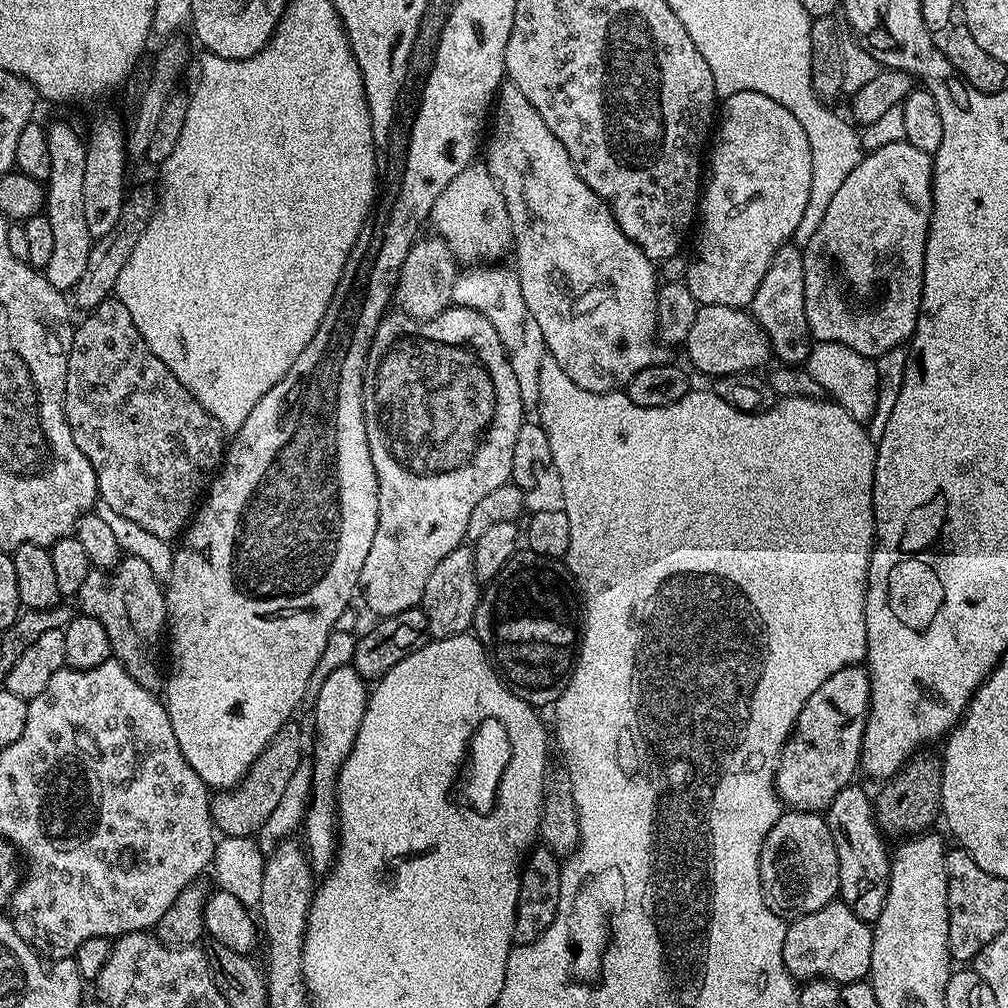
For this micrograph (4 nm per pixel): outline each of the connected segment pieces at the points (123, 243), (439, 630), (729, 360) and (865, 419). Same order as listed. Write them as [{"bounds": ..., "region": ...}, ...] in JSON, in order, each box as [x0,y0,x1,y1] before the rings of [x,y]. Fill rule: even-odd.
[{"bounds":[70,184,158,310],"region":[[[140,184],[137,188],[129,187],[124,197],[122,214],[116,223],[116,231],[109,236],[101,236],[95,241],[90,250],[90,262],[86,262],[86,271],[82,278],[78,278],[76,287],[71,289],[70,296],[83,310],[91,310],[98,307],[104,300],[113,295],[118,274],[122,274],[122,266],[126,266],[126,258],[130,258],[130,250],[138,246],[138,238],[142,238],[142,230],[150,226],[150,218],[154,214],[158,203],[158,192],[155,187],[148,184]]]},{"bounds":[419,546,481,640],"region":[[[461,546],[450,550],[438,566],[434,566],[434,574],[426,578],[426,590],[422,594],[419,607],[426,614],[429,633],[441,640],[447,636],[463,636],[472,628],[472,620],[476,616],[476,607],[480,605],[481,581],[474,574],[474,558],[471,547]]]},{"bounds":[687,305,770,378],"region":[[[699,305],[694,326],[690,326],[687,348],[689,362],[707,378],[750,372],[770,360],[768,336],[751,311],[730,306]]]},{"bounds":[806,340,878,425],"region":[[[821,340],[809,347],[806,370],[810,378],[822,386],[824,396],[833,404],[842,406],[850,418],[867,425],[875,417],[878,406],[878,370],[873,357],[858,354],[858,350],[850,350],[850,346],[842,346],[838,342]]]}]

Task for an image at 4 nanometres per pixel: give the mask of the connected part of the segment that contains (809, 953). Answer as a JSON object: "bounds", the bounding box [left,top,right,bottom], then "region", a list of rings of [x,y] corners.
{"bounds":[782,898,872,985],"region":[[[837,898],[831,900],[822,910],[814,910],[814,914],[806,914],[791,921],[786,930],[786,942],[782,942],[782,958],[786,962],[786,970],[797,982],[809,980],[833,980],[838,985],[853,984],[856,980],[863,980],[872,971],[870,954],[872,953],[872,928],[869,921],[860,920],[850,906]]]}

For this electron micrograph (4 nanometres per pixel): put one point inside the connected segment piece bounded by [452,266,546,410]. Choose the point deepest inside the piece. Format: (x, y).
(495, 292)

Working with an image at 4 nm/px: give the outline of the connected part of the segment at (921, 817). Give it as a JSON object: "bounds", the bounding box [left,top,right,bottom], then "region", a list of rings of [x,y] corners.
{"bounds":[874,750,942,838],"region":[[[924,750],[910,757],[902,767],[892,775],[891,780],[883,785],[880,793],[874,796],[876,825],[885,837],[911,838],[919,836],[933,827],[935,820],[941,819],[942,813],[942,760],[932,750]]]}

